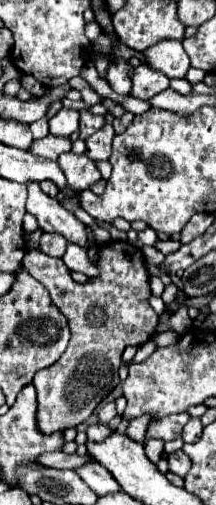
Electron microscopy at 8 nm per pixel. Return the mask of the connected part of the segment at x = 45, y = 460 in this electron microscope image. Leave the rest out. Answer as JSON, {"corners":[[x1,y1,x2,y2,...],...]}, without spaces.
{"corners":[[54,451,54,453,42,453,38,457,38,463,44,467,54,467,54,469,72,469,72,467,78,467,78,463,88,463,92,461,88,455,80,457,80,455,66,455,62,451]]}

